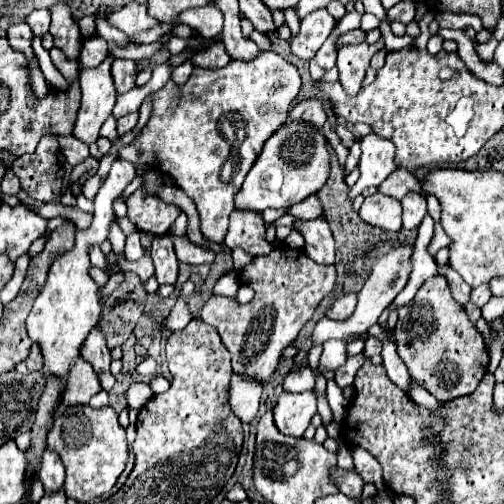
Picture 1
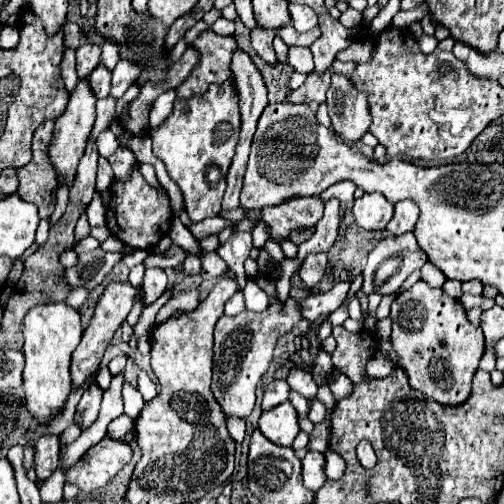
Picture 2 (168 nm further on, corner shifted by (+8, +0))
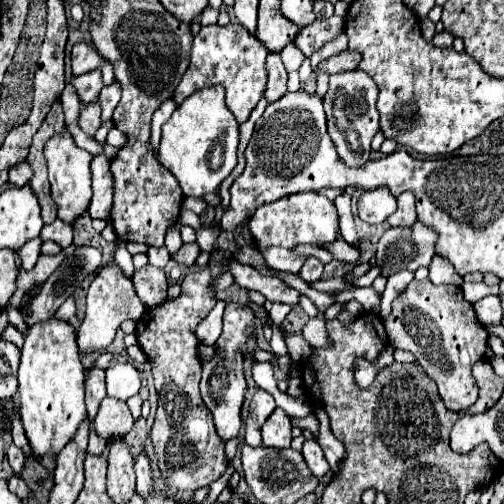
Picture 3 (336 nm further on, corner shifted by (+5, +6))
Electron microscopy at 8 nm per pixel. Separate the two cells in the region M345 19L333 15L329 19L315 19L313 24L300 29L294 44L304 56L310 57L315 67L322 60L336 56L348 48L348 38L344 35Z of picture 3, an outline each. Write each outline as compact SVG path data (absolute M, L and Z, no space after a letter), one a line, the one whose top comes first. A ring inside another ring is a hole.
M333 15L329 19L315 19L313 24L300 29L294 44L304 56L311 56L324 44L331 42L344 33L345 19Z
M339 35L338 38L331 42L327 42L324 44L320 50L315 51L310 56L310 64L312 67L315 67L317 64L321 63L322 60L330 58L330 56L336 56L336 54L340 54L340 52L344 52L348 48L348 40L347 35Z

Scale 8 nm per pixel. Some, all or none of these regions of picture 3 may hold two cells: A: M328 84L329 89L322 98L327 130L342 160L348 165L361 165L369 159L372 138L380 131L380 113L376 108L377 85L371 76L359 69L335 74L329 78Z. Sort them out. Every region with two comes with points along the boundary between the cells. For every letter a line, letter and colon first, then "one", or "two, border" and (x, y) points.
A: one

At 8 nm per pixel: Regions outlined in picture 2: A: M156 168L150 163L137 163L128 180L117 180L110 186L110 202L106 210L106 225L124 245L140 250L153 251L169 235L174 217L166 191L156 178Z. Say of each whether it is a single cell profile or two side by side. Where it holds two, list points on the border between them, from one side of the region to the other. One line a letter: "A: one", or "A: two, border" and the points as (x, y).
A: two, border (139, 164), (137, 169), (143, 177), (165, 194)

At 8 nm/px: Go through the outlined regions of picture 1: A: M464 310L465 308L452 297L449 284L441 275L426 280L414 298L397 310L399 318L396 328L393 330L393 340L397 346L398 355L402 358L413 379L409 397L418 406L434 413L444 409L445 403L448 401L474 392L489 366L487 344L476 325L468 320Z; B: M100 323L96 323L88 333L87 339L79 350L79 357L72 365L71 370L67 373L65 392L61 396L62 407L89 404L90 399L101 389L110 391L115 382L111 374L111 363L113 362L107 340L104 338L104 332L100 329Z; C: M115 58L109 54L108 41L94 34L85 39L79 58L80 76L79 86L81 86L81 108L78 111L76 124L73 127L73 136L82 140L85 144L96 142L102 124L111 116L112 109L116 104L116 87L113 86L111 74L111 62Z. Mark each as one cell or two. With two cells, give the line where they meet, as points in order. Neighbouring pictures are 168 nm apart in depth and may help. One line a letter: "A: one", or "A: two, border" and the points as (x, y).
A: two, border (413, 381), (415, 380), (435, 397), (445, 402)
B: two, border (79, 357), (81, 356), (85, 359), (96, 372), (101, 388)
C: two, border (108, 53), (95, 67), (80, 68)

